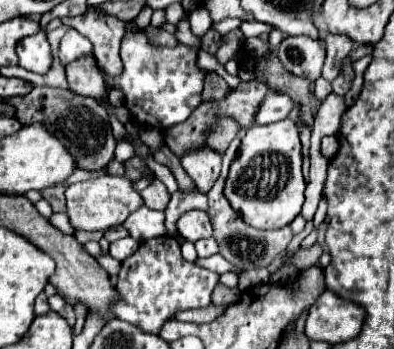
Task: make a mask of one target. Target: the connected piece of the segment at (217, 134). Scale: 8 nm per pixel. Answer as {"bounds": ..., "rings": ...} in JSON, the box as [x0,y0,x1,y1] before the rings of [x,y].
{"bounds":[206,117,240,153],"rings":[[[218,117],[214,129],[212,129],[210,133],[206,133],[206,135],[208,135],[208,137],[206,137],[206,143],[208,143],[212,149],[224,153],[226,145],[228,145],[238,133],[240,133],[240,125],[236,123],[236,119]]]}

